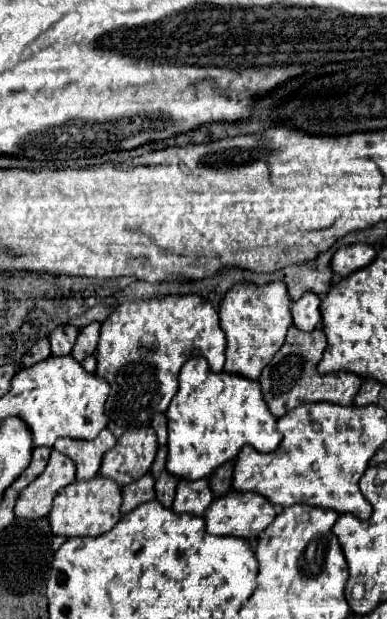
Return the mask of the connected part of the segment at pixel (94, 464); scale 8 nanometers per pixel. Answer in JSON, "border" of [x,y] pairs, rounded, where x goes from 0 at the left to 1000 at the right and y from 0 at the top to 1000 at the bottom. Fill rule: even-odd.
{"border":[[[269,693],[248,709],[176,709],[155,706],[140,716],[140,725],[176,735],[196,748],[196,774],[238,774],[253,767],[264,738],[279,725],[300,719],[300,706],[284,693]]]}

